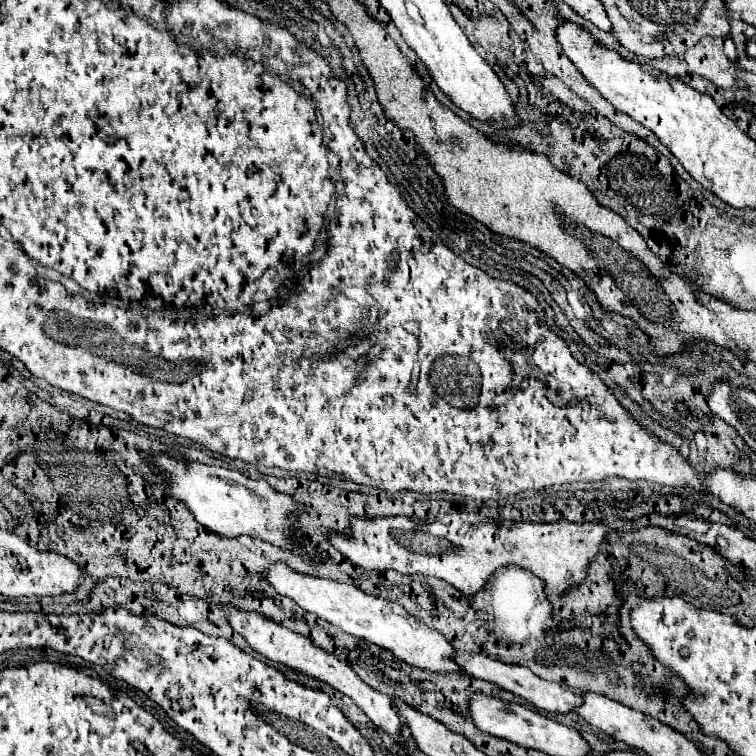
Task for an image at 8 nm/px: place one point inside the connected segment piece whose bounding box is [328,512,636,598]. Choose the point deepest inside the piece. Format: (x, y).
(559, 553)

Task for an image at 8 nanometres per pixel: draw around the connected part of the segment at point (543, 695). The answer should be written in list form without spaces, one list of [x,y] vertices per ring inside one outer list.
[[[458,652],[454,656],[454,662],[460,666],[460,670],[464,670],[464,674],[472,676],[472,678],[482,678],[482,680],[488,680],[488,682],[494,682],[498,684],[502,690],[508,690],[512,694],[518,694],[522,696],[524,700],[528,700],[530,704],[542,708],[542,710],[550,710],[550,712],[570,712],[574,710],[576,706],[580,706],[582,698],[572,692],[570,688],[564,688],[556,682],[546,682],[538,676],[534,676],[526,666],[518,666],[518,664],[504,664],[504,662],[498,662],[486,654],[472,654],[472,652]]]

